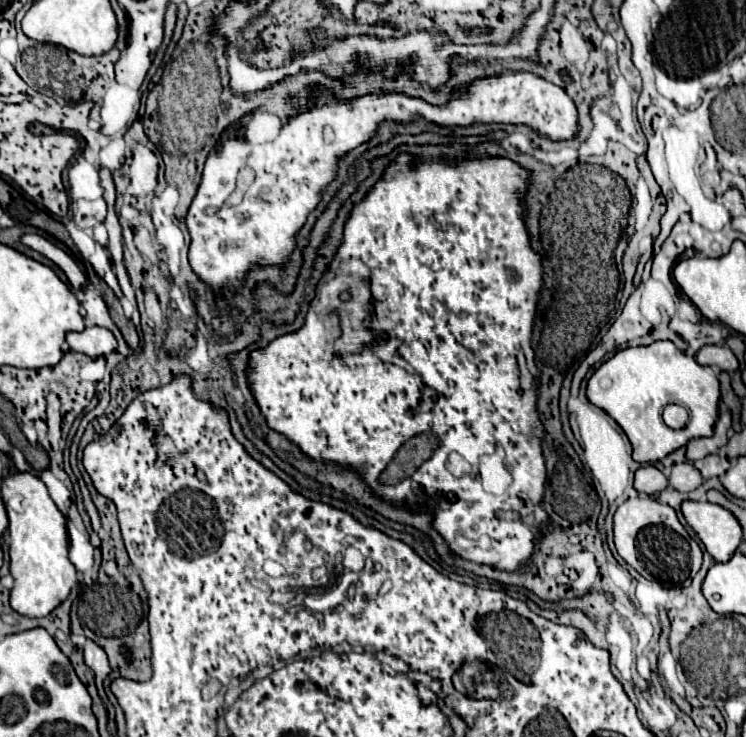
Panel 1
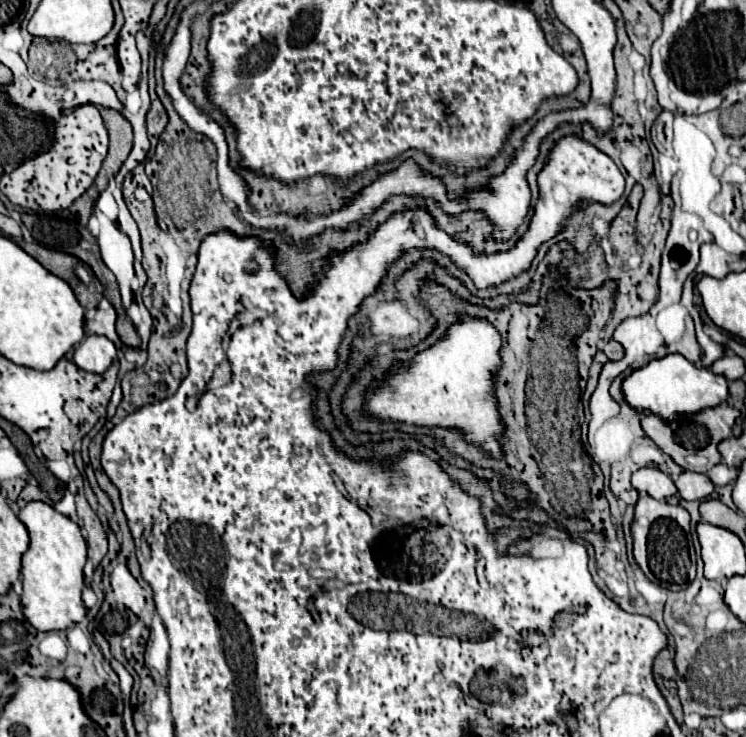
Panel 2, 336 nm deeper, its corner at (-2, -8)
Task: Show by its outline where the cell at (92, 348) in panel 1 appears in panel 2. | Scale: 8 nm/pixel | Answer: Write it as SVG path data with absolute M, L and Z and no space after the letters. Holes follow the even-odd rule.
M93 334L87 336L83 342L79 342L79 346L73 352L73 362L81 370L103 374L115 360L115 356L117 356L115 344L109 338Z

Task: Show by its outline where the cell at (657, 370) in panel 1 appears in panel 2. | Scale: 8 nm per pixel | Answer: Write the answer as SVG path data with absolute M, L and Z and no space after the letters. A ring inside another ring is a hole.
M667 354L633 370L623 382L621 392L625 402L639 414L655 414L663 422L673 422L683 414L699 414L705 408L719 406L727 400L727 380L713 374L709 368L697 368L681 354Z

